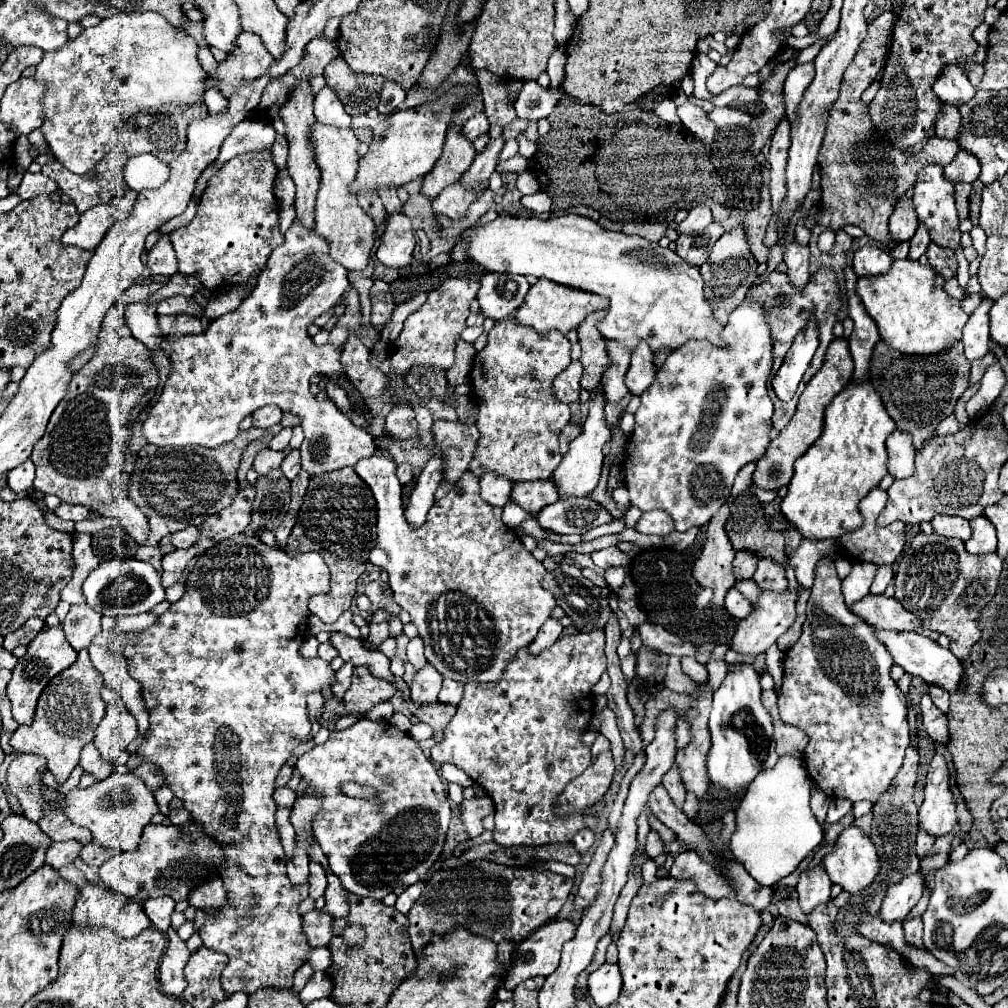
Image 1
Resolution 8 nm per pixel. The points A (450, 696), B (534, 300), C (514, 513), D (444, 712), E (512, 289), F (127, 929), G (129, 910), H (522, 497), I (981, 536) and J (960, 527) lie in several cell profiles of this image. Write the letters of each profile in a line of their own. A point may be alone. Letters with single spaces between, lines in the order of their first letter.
A
B
C
D
E
F G
H
I
J

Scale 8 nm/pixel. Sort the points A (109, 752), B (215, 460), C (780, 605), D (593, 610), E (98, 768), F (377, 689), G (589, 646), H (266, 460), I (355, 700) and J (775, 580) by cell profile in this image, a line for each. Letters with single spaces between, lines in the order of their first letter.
A
B
C
D
E
F I
G
H
J

